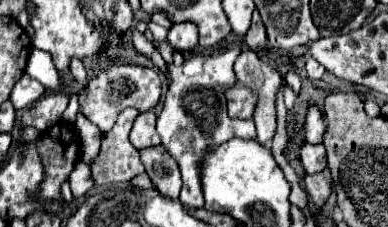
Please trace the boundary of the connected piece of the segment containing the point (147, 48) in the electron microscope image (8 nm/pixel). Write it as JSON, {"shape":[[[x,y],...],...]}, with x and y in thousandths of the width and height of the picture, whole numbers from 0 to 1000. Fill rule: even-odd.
{"shape":[[[345,132],[340,141],[340,189],[356,229],[361,229],[363,238],[381,256],[389,256],[399,295],[407,300],[407,308],[412,308],[412,317],[418,317],[423,335],[428,335],[428,370],[438,379],[438,317],[433,317],[433,300],[423,291],[415,238],[374,163],[374,154],[353,132]]]}

